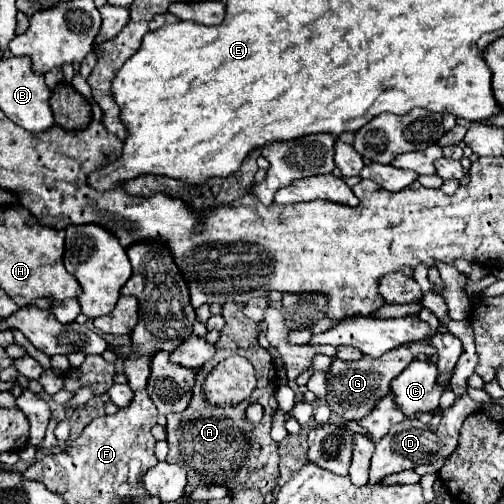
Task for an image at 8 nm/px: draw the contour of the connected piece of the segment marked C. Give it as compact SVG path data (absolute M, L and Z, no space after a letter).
M414 360L396 380L392 380L390 392L404 416L416 418L420 412L436 410L444 390L436 386L436 366L424 360Z

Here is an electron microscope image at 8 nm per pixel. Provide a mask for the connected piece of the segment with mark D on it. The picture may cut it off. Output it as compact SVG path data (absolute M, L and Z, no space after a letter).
M460 396L456 398L456 402L440 412L440 424L438 426L430 426L430 424L422 424L420 420L404 420L400 424L394 424L390 428L390 432L376 444L374 456L372 456L372 464L370 464L370 480L368 484L380 484L386 476L394 474L394 472L404 472L404 470L414 470L420 464L432 464L438 458L444 458L448 454L454 452L454 448L458 446L458 434L462 428L462 422L480 408L478 402L474 402L470 396Z

